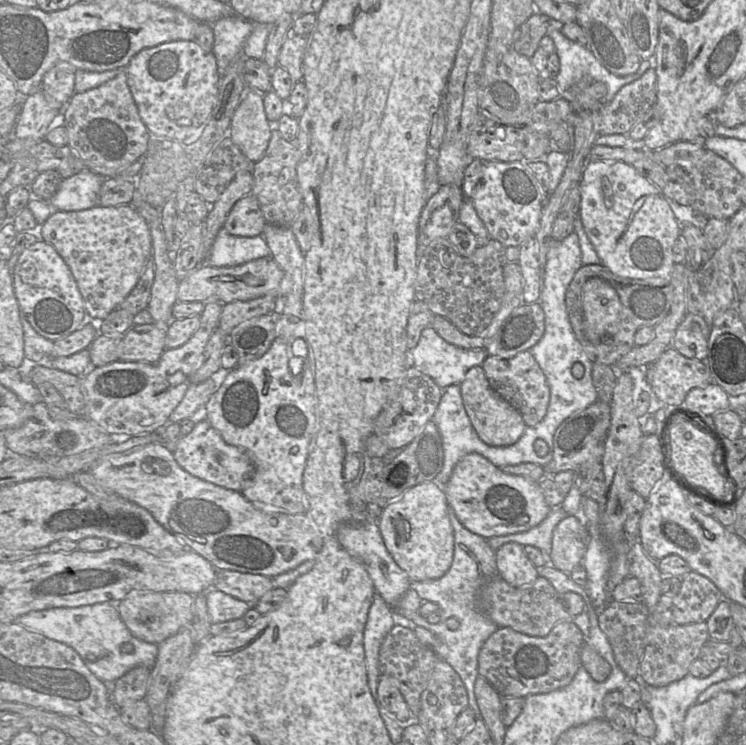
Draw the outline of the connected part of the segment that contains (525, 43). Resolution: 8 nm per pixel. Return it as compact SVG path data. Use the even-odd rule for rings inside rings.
M533 13L516 31L512 48L521 55L531 58L538 50L541 39L547 34L551 23L557 22L550 17Z

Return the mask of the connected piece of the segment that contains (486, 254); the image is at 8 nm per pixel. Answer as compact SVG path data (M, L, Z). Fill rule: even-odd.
M448 238L433 241L417 262L415 280L415 301L424 302L433 315L447 318L462 333L478 335L484 331L500 308L504 294L503 268L508 262L506 247L499 241L490 238L484 246L479 246L469 257L459 255Z

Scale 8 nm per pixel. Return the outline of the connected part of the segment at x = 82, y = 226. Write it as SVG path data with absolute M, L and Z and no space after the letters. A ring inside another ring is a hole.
M131 203L111 207L98 205L80 211L56 210L39 226L37 232L39 238L51 244L68 265L83 297L87 316L95 322L105 319L118 308L136 286L147 260L152 257L149 223Z

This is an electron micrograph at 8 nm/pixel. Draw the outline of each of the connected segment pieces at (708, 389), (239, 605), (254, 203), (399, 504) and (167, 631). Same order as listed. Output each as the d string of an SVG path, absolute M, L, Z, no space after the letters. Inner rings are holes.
M713 383L703 388L690 390L681 404L681 406L701 413L704 416L727 410L729 405L727 393L720 386Z
M218 589L205 593L207 612L211 624L243 618L252 604L238 600Z
M251 193L235 203L224 227L233 236L254 237L263 234L266 224L258 200Z
M437 482L414 486L379 511L378 527L385 547L411 582L439 579L451 567L454 534L449 512L444 487Z
M143 592L128 595L116 607L134 637L147 643L159 644L189 627L193 617L193 604L194 595L185 592Z

